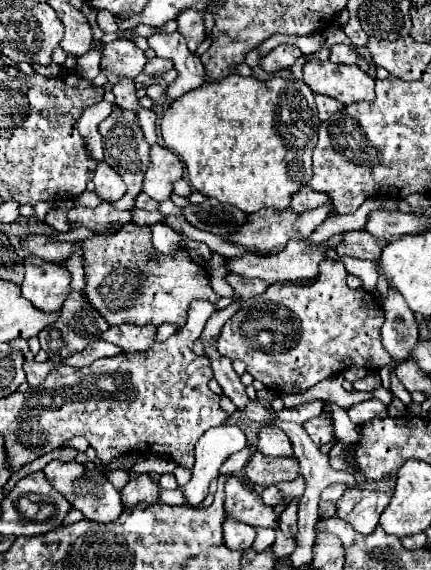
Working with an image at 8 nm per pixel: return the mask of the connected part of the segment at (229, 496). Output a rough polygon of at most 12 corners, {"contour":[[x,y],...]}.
{"contour":[[226,482],[226,518],[250,526],[278,526],[274,508],[246,490]]}

